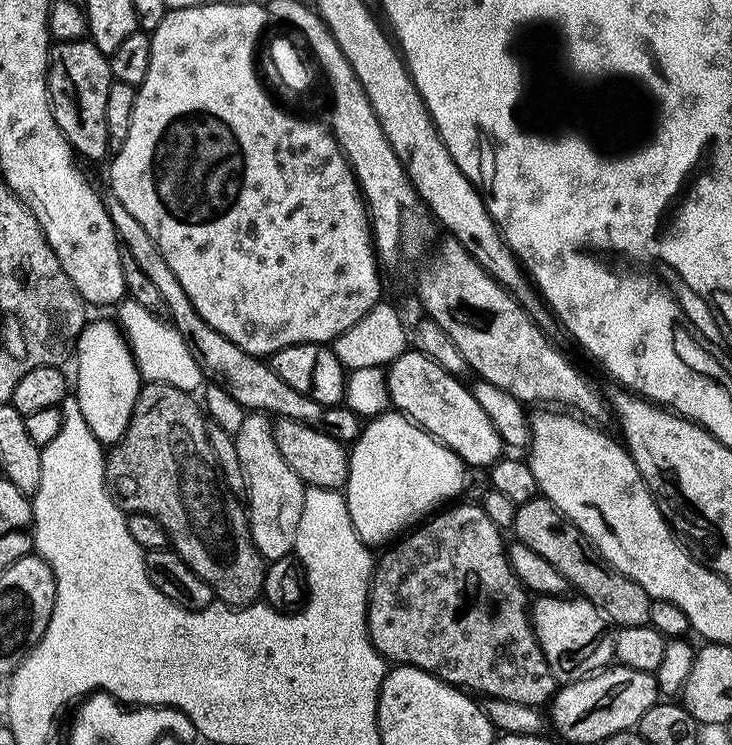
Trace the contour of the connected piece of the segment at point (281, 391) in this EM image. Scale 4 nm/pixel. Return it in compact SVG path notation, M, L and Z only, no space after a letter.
M112 198L107 201L108 213L114 222L116 239L120 241L123 247L128 248L131 257L138 262L138 267L150 278L150 282L161 291L163 301L166 302L169 321L173 324L186 346L190 349L199 368L202 370L207 381L218 385L226 390L228 394L245 410L252 412L260 411L264 414L271 414L279 419L290 419L300 421L303 424L310 425L312 429L322 430L336 441L343 444L350 444L360 435L362 427L359 416L351 409L341 405L325 405L314 402L305 395L299 394L292 386L288 386L282 378L278 377L276 371L271 368L269 363L262 361L259 357L246 354L241 347L235 346L234 342L220 334L194 310L193 303L190 302L189 295L178 282L178 274L170 270L170 262L158 250L154 238L146 234L146 226Z

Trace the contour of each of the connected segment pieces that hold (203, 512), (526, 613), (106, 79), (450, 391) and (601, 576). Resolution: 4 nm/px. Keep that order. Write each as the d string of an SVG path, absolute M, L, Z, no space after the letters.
M145 383L134 402L126 434L107 453L104 476L121 508L129 513L150 514L166 530L171 551L178 553L182 562L210 586L219 603L247 608L261 599L266 561L252 541L245 505L224 485L224 475L210 446L206 416L195 395L169 384Z
M479 503L459 504L445 507L443 510L437 511L431 518L425 519L415 530L409 531L403 538L397 539L387 549L389 552L381 560L379 557L375 561L368 586L368 637L370 642L374 646L374 650L378 650L378 654L384 657L385 661L396 666L409 664L411 668L420 668L423 672L429 672L431 676L437 676L438 679L445 680L447 684L467 690L469 693L481 692L481 697L500 698L506 702L522 702L533 706L547 705L555 696L558 685L542 654L542 646L532 629L530 596L524 583L518 579L510 566L506 540L500 537L503 536L502 530L498 526L494 526L494 522L490 522L490 518L486 518L483 507Z
M81 38L79 40L65 40L51 45L48 54L48 100L52 104L52 117L54 118L54 122L58 124L58 130L62 130L62 134L70 142L72 151L76 153L77 157L84 159L85 156L88 160L100 160L104 155L106 155L105 157L109 155L108 135L106 134L106 94L110 94L112 81L112 71L108 65L108 56L102 50L98 50L98 46L94 46L91 39Z
M415 350L404 352L397 360L387 365L388 399L391 407L403 412L419 428L425 428L436 440L440 440L469 469L487 470L494 461L505 455L504 440L494 430L494 422L486 418L486 410L478 406L471 387L463 379L452 375L438 362Z
M537 494L534 499L519 505L516 517L512 523L511 531L516 532L515 539L519 543L530 546L534 554L542 554L562 578L573 589L577 588L583 599L589 600L595 608L605 612L613 625L620 628L642 626L650 618L650 606L653 599L648 595L638 582L622 574L615 566L604 557L590 541L584 537L582 530L574 526L563 514L552 505L549 500Z

